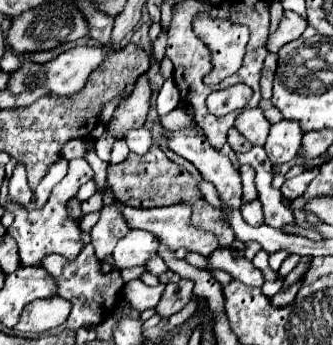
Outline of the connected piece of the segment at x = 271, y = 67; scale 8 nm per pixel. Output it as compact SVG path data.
M271 53L265 59L265 69L263 69L263 75L261 75L261 93L263 93L263 99L271 99L271 95L273 95L273 77L275 77L277 57L279 57L277 53Z

